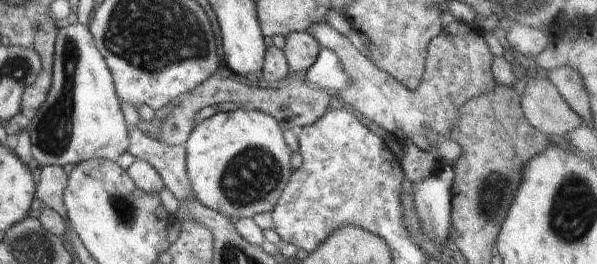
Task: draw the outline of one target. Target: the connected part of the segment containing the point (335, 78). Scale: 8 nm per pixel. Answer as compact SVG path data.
M331 49L320 50L315 62L306 71L307 84L313 83L331 92L341 91L352 84L350 74Z

